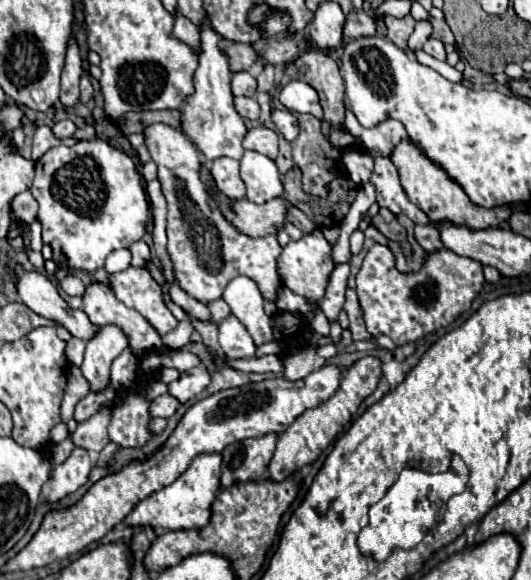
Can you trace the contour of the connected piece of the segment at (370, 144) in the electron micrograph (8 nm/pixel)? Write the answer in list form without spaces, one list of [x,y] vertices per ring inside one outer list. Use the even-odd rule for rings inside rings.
[[[347,109],[347,117],[345,117],[345,129],[361,145],[365,145],[369,151],[373,151],[381,157],[389,157],[393,153],[393,149],[399,145],[399,141],[405,137],[403,125],[399,125],[397,121],[383,121],[375,129],[365,129],[359,125],[359,121],[355,119],[355,115],[349,109]]]

